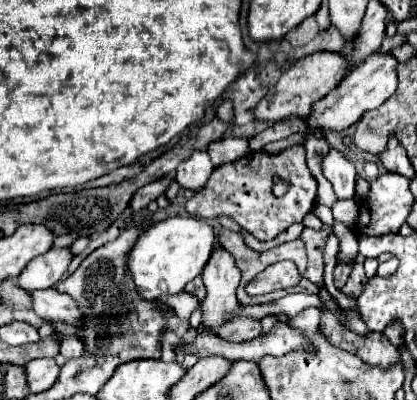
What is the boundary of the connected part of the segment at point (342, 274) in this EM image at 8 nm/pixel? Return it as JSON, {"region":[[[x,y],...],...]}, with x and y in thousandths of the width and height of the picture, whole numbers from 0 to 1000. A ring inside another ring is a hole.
{"region":[[[808,638],[806,670],[801,670],[801,705],[806,705],[806,720],[820,720],[820,715],[830,710],[830,700],[835,700],[835,690],[844,685],[844,670],[847,665],[839,660],[818,660]]]}

